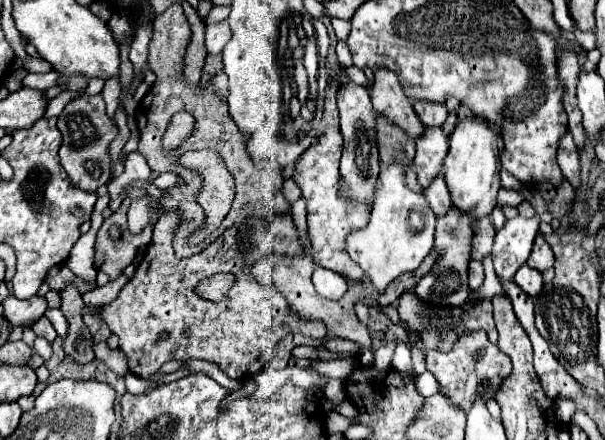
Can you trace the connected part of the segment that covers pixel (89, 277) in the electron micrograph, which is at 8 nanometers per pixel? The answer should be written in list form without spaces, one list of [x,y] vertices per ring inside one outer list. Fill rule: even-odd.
[[[109,193],[101,195],[95,203],[95,211],[91,215],[91,229],[81,235],[81,239],[75,243],[75,247],[71,249],[71,255],[67,259],[67,267],[85,283],[95,283],[97,281],[97,271],[93,267],[93,243],[95,243],[95,235],[103,223],[103,215],[101,211],[107,209],[109,205]]]

